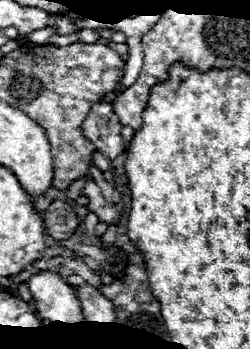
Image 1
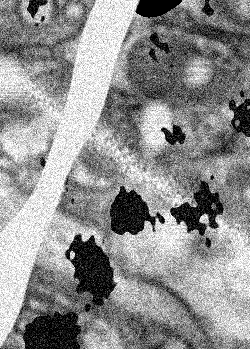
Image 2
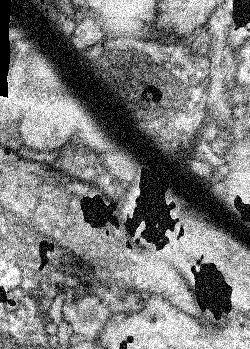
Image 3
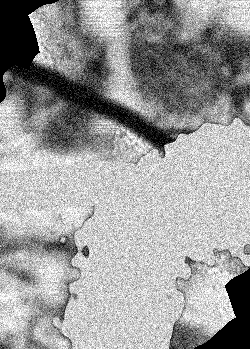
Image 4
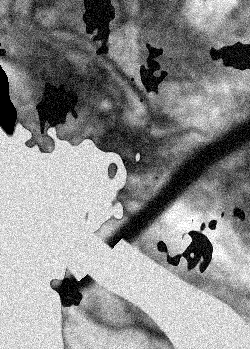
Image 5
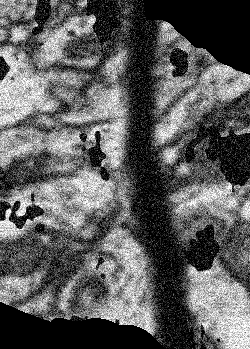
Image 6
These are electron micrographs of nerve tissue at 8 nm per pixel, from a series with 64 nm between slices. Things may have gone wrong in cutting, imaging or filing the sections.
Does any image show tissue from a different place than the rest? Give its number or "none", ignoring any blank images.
1

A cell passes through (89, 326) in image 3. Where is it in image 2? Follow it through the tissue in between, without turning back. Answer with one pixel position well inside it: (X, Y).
(102, 340)

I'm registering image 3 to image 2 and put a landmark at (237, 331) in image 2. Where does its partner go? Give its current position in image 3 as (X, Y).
(240, 300)

